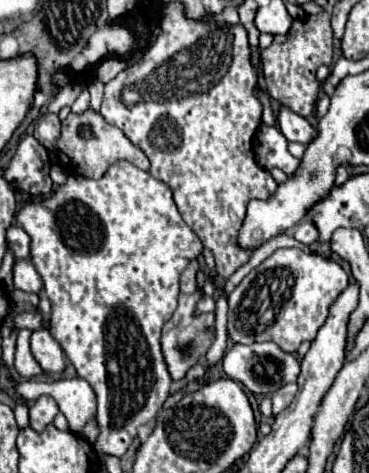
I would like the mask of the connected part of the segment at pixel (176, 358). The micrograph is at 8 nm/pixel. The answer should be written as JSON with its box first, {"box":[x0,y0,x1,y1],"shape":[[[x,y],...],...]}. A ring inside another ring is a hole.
{"box":[162,261,214,381],"shape":[[[190,261],[190,265],[184,269],[180,277],[180,295],[178,295],[178,309],[174,311],[172,319],[164,325],[162,329],[162,355],[168,367],[168,373],[172,381],[184,379],[184,375],[200,363],[200,359],[206,355],[206,351],[212,345],[214,339],[214,319],[194,319],[194,311],[198,301],[202,299],[202,289],[196,283],[196,271],[198,271],[198,261]]]}

